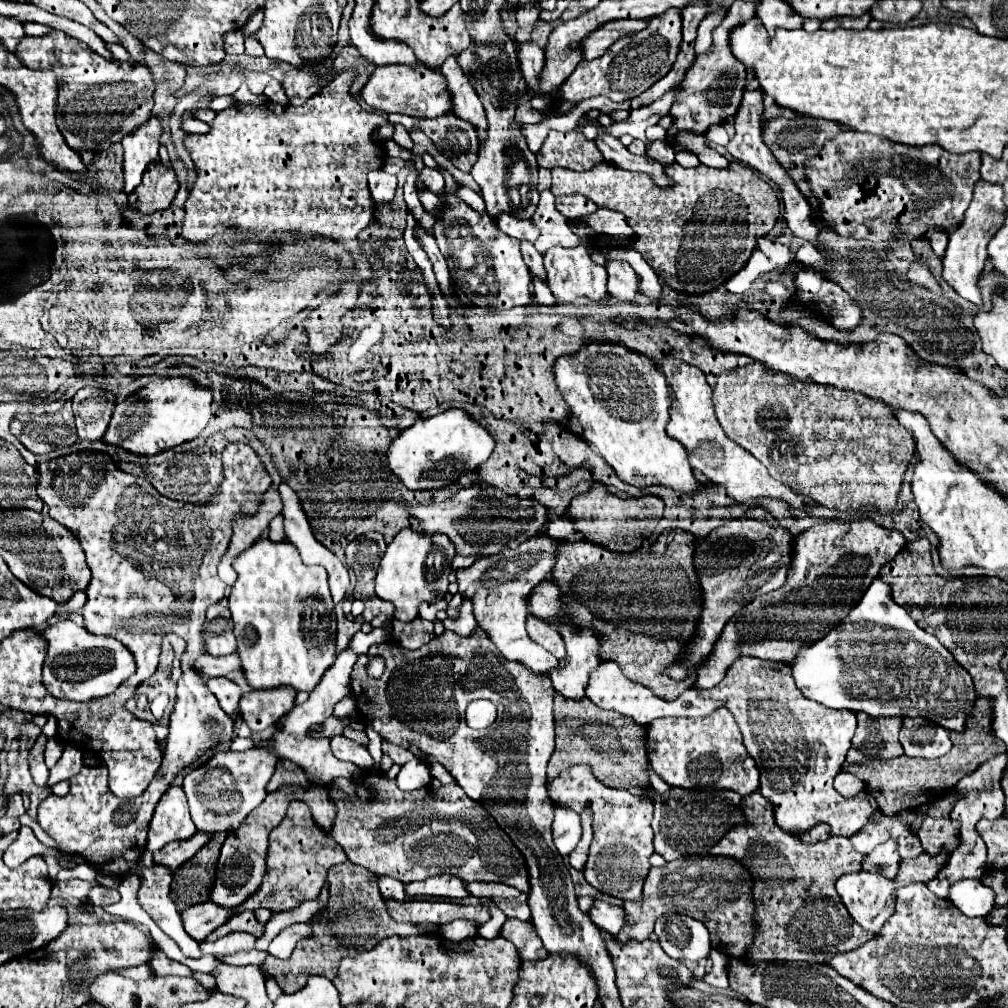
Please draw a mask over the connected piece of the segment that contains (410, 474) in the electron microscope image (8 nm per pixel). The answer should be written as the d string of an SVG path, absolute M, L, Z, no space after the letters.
M451 408L417 420L411 428L403 430L387 450L387 466L411 490L443 488L477 470L491 456L495 444L497 436L489 428L481 426L469 412Z

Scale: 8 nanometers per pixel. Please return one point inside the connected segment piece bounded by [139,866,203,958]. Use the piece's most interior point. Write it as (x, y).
(154, 896)

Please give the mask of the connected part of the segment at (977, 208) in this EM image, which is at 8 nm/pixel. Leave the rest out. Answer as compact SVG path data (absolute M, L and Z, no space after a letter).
M979 180L975 184L973 202L969 210L965 212L963 222L949 234L949 246L943 256L943 278L951 288L955 288L959 296L967 298L973 304L981 304L981 296L977 290L977 278L987 258L987 244L999 230L999 224L1003 224L1003 216L1005 216L1003 196L1005 194L1003 194L1001 184L989 184L987 180Z

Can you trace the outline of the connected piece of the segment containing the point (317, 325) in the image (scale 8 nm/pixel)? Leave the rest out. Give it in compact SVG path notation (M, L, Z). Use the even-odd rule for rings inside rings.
M341 290L331 304L321 304L313 316L305 320L305 328L309 332L309 346L315 354L327 352L327 346L339 340L341 334L341 316L345 314L347 308L356 305L357 296L351 294L349 290ZM351 304L351 306L349 306Z

